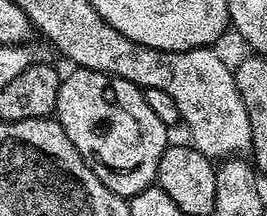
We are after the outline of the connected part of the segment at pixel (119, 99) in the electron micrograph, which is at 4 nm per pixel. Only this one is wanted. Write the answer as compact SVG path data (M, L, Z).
M84 69L70 72L61 80L55 118L63 125L63 133L71 137L71 145L79 149L95 177L117 195L132 197L154 186L159 157L170 146L171 131L147 105L144 90L107 73Z

